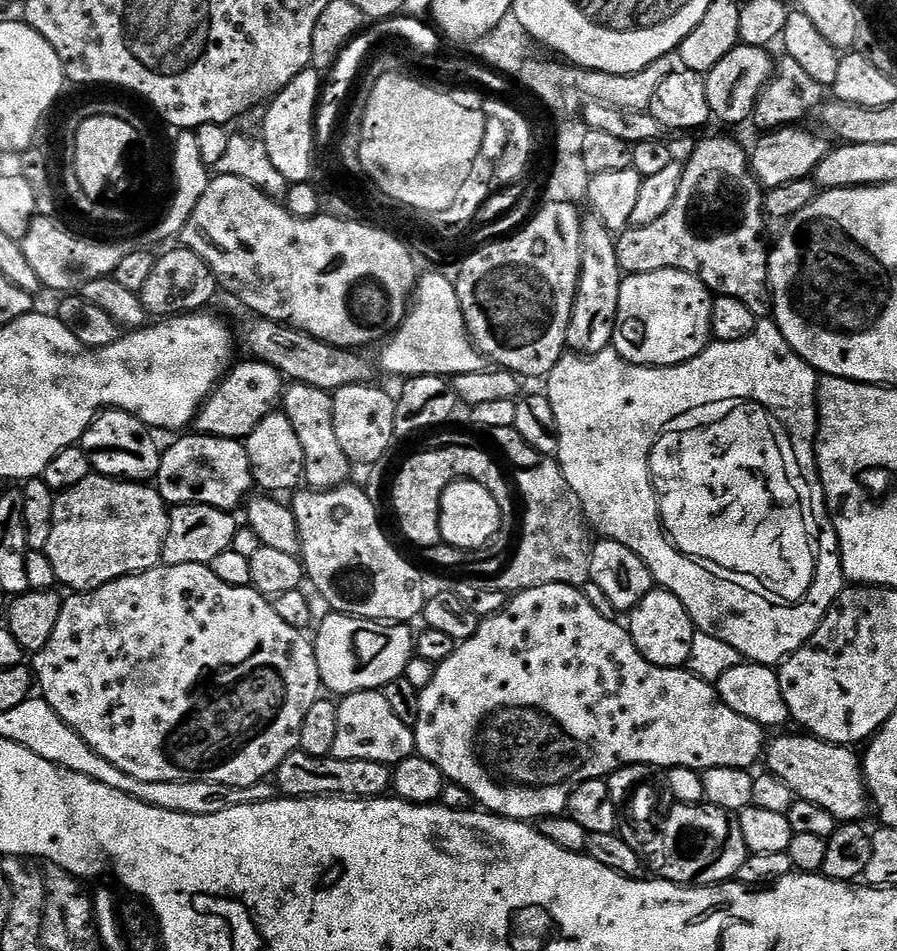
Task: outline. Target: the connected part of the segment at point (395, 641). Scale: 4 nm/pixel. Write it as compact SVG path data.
M331 611L324 620L319 621L320 628L314 635L316 661L320 671L320 683L328 688L333 697L343 698L355 692L374 692L403 677L406 666L414 655L414 632L404 622L377 622L364 620L361 616L346 616L342 612Z

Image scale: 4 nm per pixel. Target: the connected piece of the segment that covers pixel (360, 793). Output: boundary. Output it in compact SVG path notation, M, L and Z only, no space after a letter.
M301 750L294 751L277 766L274 784L288 798L347 796L349 798L380 798L389 791L392 773L389 765L365 760L336 760L332 755L312 757Z

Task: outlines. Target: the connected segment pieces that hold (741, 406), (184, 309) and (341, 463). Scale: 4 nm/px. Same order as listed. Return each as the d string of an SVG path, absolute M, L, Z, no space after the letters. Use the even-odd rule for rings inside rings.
M761 319L746 338L738 342L709 343L702 354L669 368L631 364L622 359L611 346L593 356L565 354L554 366L554 370L548 373L546 383L546 395L556 419L558 450L555 455L562 474L566 474L566 482L570 482L570 490L578 494L585 521L595 531L597 528L603 539L622 542L622 546L634 550L634 554L646 562L653 581L682 602L695 627L732 646L745 661L754 664L767 662L776 666L799 650L812 637L814 630L818 630L824 615L838 594L844 591L846 581L841 564L840 543L836 540L836 531L824 502L824 487L816 471L818 373L794 351L790 342L786 342L775 320ZM770 408L772 426L770 420L766 424L766 412L770 412ZM754 418L762 420L756 424L756 434L752 432Z
M183 246L172 248L169 252L160 252L154 262L154 270L150 273L150 279L146 286L142 286L139 292L142 306L147 310L149 317L167 318L170 316L186 316L190 312L198 312L207 309L208 303L218 293L216 276L194 254L194 250Z
M289 383L284 390L282 411L290 418L290 426L298 434L298 442L302 442L302 458L304 459L303 483L312 490L340 488L349 483L354 466L346 458L346 453L338 443L338 433L334 431L334 406L332 393L318 390L314 386Z

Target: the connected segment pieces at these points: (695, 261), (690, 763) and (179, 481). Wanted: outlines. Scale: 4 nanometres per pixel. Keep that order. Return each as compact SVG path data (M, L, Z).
M712 136L709 140L704 140L688 156L688 161L683 161L682 171L680 173L680 185L674 194L674 202L670 202L670 210L658 218L658 222L650 222L650 226L629 226L615 237L616 253L620 263L621 273L633 276L634 274L650 274L654 270L682 270L694 274L701 280L708 291L716 296L729 296L738 298L738 302L743 302L745 306L750 306L750 310L758 318L764 318L770 312L770 293L768 291L768 253L769 245L764 245L764 220L765 213L765 193L762 191L762 185L755 176L752 175L750 167L750 156L740 144L735 144L728 136Z
M565 584L534 586L524 592L517 592L498 614L483 617L477 632L469 640L459 641L454 654L436 665L436 673L434 678L430 678L430 686L419 689L418 720L414 731L416 752L426 758L426 762L434 762L445 781L462 786L462 790L469 792L483 811L494 816L539 822L547 816L565 815L570 794L582 782L603 780L611 772L617 772L631 764L646 764L652 770L693 768L703 774L718 766L751 769L752 764L759 760L761 763L766 752L766 729L762 725L750 722L750 718L742 718L742 714L734 714L734 710L730 710L730 706L722 702L715 687L689 672L687 667L663 668L652 665L635 648L627 627L623 623L615 624L610 617L603 616L582 593L580 588L571 588Z
M191 435L174 441L161 451L160 465L154 477L156 491L169 506L205 504L226 512L239 509L254 488L247 447L230 438Z

